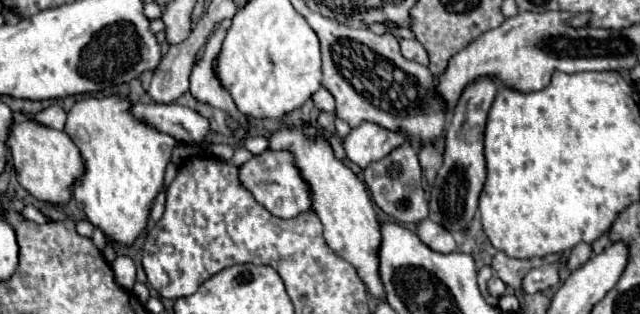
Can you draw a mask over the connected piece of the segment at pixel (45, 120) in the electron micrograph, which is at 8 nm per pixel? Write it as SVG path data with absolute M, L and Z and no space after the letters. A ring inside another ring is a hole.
M51 105L51 107L47 107L47 109L43 109L41 113L35 115L37 123L41 123L45 127L51 127L51 129L63 129L65 119L67 119L65 111L61 107L57 107L57 105Z

